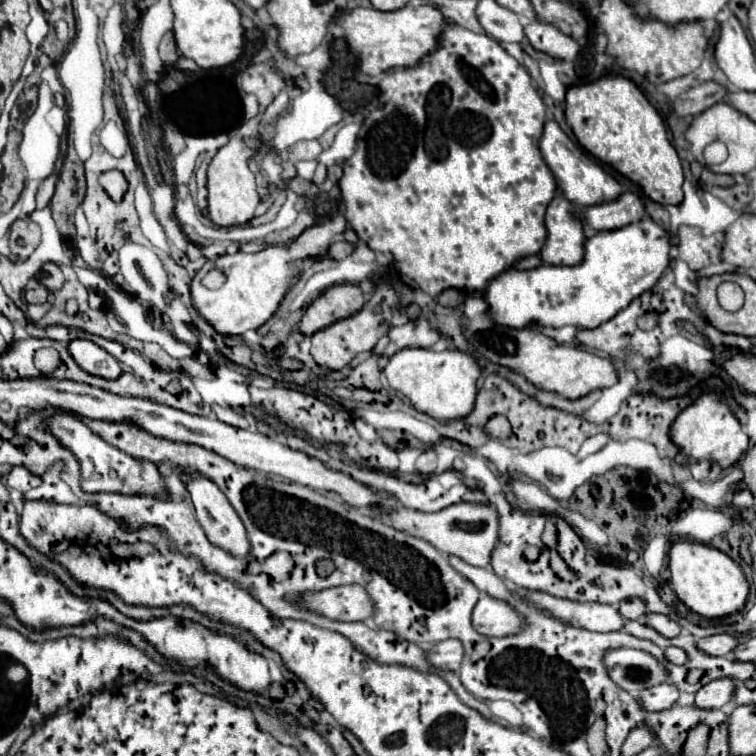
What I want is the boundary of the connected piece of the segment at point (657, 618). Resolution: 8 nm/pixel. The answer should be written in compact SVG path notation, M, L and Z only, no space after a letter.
M647 614L645 620L643 620L643 624L649 626L649 628L653 628L653 630L657 630L665 638L675 638L679 634L679 624L673 622L673 620L669 620L663 614Z

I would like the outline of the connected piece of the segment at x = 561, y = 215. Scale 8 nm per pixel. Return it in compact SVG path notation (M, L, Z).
M557 194L545 212L547 238L539 252L545 264L579 264L583 256L583 224L569 200Z

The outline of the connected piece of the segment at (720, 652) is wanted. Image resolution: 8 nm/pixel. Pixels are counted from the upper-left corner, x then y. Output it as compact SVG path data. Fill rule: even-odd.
M717 634L697 640L697 648L709 656L731 656L733 648L739 644L735 634Z

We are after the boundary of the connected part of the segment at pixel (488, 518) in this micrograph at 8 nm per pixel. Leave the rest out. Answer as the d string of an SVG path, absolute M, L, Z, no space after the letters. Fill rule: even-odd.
M459 502L459 504L453 504L453 506L449 506L441 512L433 512L433 514L423 514L417 510L403 508L403 506L393 508L393 512L389 512L389 516L381 516L381 512L377 512L377 508L369 508L369 512L379 520L389 522L393 528L407 532L411 536L417 536L421 540L427 540L437 550L459 556L461 560L465 560L467 564L473 564L473 566L489 566L491 550L495 548L495 544L499 540L497 538L497 512L493 506Z

